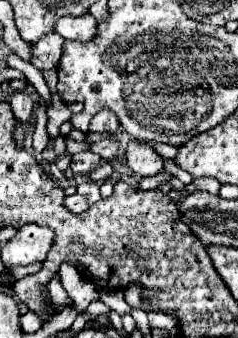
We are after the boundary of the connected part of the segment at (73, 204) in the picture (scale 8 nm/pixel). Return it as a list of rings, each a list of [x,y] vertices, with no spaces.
[[[80,194],[66,196],[66,198],[64,198],[64,206],[68,206],[68,210],[70,210],[70,212],[74,212],[74,214],[80,214],[80,212],[84,212],[84,210],[88,208],[86,198],[84,198],[84,196],[80,196]]]

